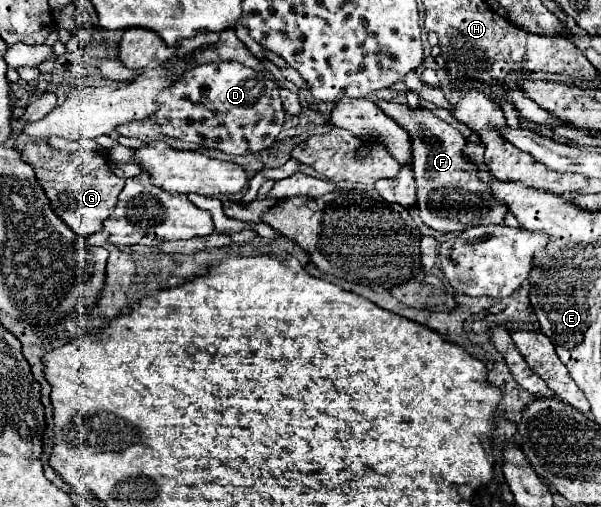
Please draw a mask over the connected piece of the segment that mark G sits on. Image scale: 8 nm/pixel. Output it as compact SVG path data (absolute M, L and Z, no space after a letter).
M33 141L23 147L21 159L35 169L35 177L41 181L53 211L65 221L65 225L69 225L69 229L79 237L89 237L101 231L103 221L113 213L117 195L125 185L125 179L109 171L109 157L103 151L61 153L51 149L45 141Z

